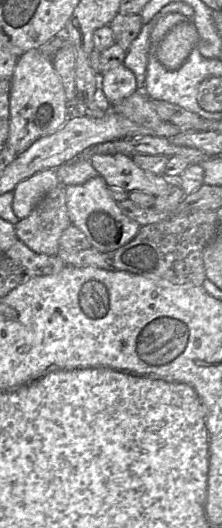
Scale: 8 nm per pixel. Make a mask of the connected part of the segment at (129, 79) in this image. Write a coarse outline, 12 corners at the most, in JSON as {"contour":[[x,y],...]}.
{"contour":[[124,63],[99,81],[111,105],[139,90]]}

